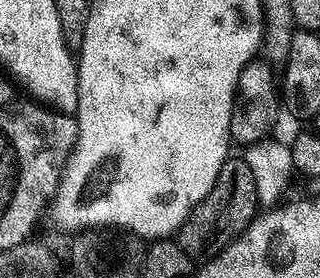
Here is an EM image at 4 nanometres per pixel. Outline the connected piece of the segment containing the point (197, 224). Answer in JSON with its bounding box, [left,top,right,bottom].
[177,158,258,262]

